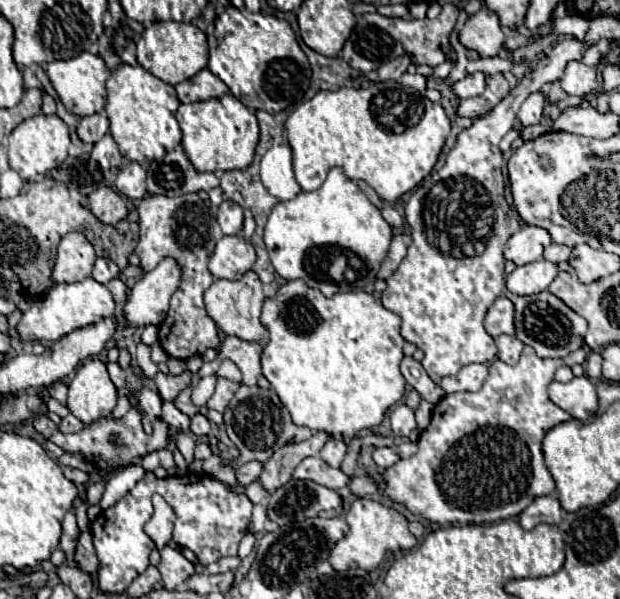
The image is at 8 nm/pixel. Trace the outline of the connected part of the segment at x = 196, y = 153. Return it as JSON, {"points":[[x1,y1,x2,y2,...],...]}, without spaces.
{"points":[[232,94,222,98,180,104,176,110,176,120,182,128,182,146,186,156,192,160,198,172,218,172,218,170,244,170,254,160,254,150,258,144,258,120,256,116]]}

